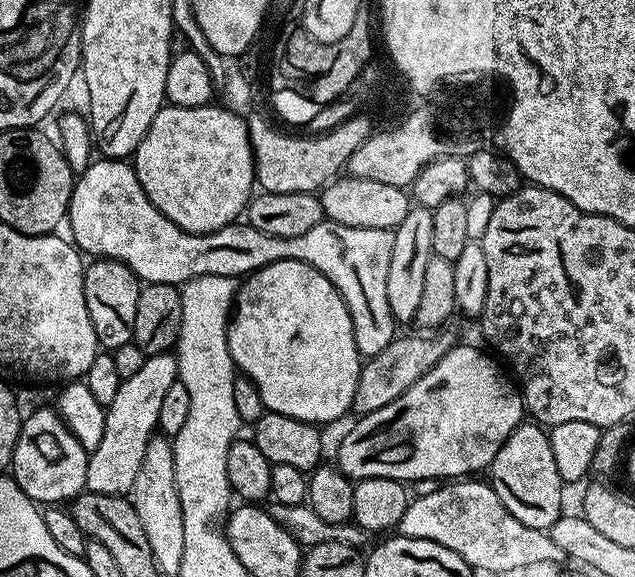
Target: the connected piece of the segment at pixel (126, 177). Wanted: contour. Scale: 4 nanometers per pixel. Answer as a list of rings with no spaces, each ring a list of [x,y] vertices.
[[[109,158],[95,159],[76,176],[69,224],[69,235],[79,252],[90,258],[119,260],[134,271],[139,281],[148,284],[181,286],[201,276],[245,278],[272,262],[299,260],[320,270],[342,296],[352,318],[356,350],[362,357],[380,354],[396,339],[396,321],[388,306],[388,266],[394,241],[389,228],[345,228],[324,218],[300,238],[260,234],[260,230],[245,222],[235,222],[215,232],[186,232],[156,210],[125,159]]]

